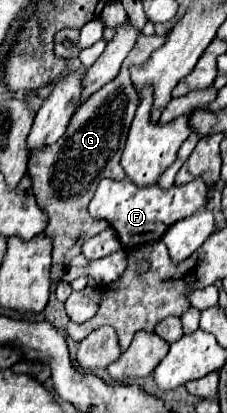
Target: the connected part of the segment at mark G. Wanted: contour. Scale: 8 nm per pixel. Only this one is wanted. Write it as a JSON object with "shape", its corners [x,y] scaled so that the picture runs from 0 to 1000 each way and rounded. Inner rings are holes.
{"shape":[[[621,82],[604,92],[604,107],[551,140],[533,174],[330,266],[286,324],[242,349],[198,354],[189,363],[154,368],[128,383],[119,416],[145,441],[145,470],[154,470],[163,499],[216,528],[189,567],[216,571],[233,586],[242,630],[225,649],[225,673],[251,673],[260,663],[286,659],[295,639],[313,634],[313,620],[339,615],[330,605],[348,600],[366,576],[401,576],[436,567],[445,557],[480,552],[471,533],[410,533],[383,513],[383,499],[427,455],[436,431],[498,431],[498,436],[551,431],[524,383],[551,354],[577,291],[612,252],[586,199],[577,199],[577,160],[630,160],[656,145],[656,136],[727,107],[727,97],[736,97],[736,82],[727,87]]]}

